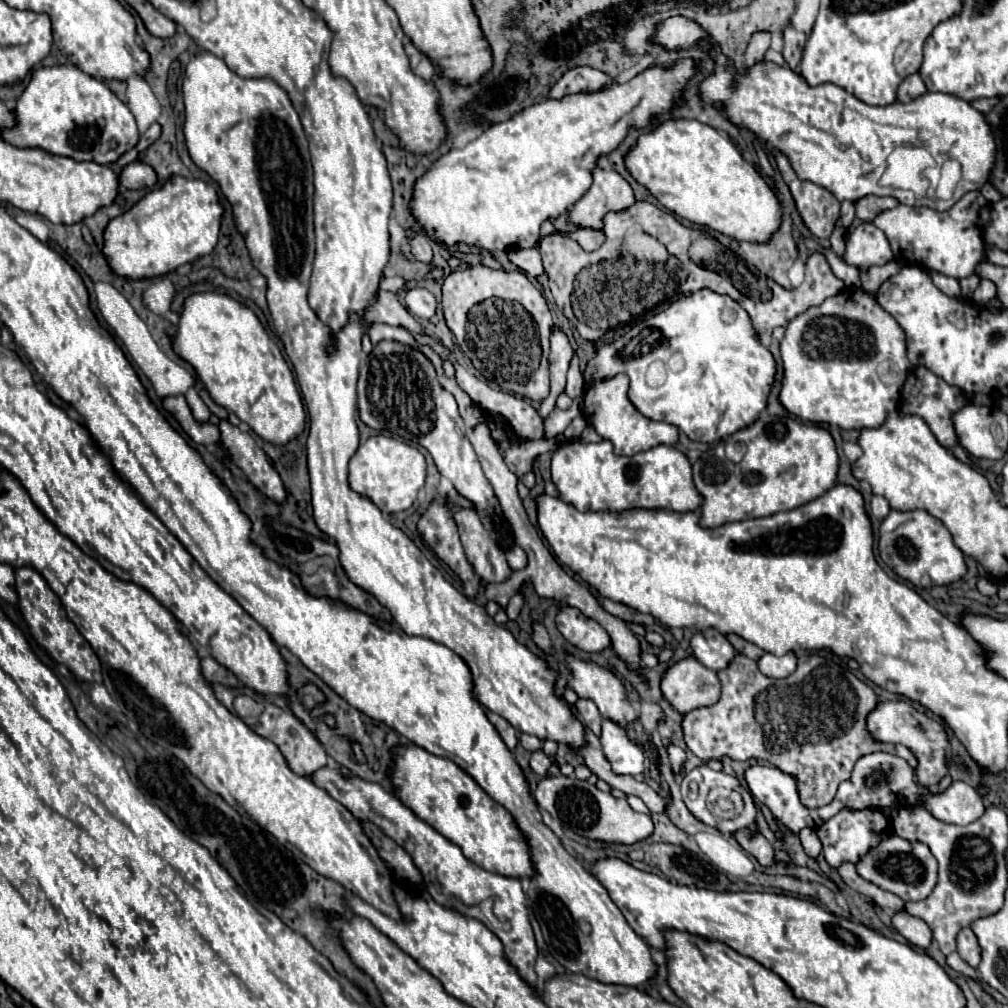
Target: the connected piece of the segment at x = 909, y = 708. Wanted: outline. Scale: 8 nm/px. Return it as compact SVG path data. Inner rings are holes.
M906 700L878 702L878 706L868 712L866 730L878 742L902 744L902 746L910 748L916 754L918 766L920 766L920 782L916 782L918 786L934 788L946 776L946 772L948 772L948 766L946 766L948 736L946 736L946 732L940 722L930 720L926 714L918 712L910 702L906 702Z

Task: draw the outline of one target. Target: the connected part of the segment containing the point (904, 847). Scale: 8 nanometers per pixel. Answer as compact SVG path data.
M888 836L884 838L878 846L870 848L868 854L864 858L860 858L860 862L856 864L858 874L880 886L882 890L888 890L896 896L900 896L904 902L908 900L922 900L926 898L936 884L936 872L938 872L938 864L930 852L930 848L926 848L926 844L922 842L908 842L900 836Z

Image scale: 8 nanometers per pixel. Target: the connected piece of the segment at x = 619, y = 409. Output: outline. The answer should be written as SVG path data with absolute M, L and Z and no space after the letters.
M622 374L610 378L610 380L602 380L602 382L594 384L592 388L588 388L584 394L584 408L586 408L584 418L588 420L588 424L594 426L594 430L604 440L610 440L614 444L614 452L618 456L634 456L638 452L650 450L660 444L674 446L678 442L678 428L674 428L672 424L654 422L654 420L648 420L646 416L642 416L630 404L626 392L628 392L628 380Z

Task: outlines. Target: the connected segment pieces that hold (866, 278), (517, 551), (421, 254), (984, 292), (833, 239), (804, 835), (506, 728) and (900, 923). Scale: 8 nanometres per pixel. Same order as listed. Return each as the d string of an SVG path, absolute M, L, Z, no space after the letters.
M894 260L888 262L888 264L884 264L884 266L872 266L872 268L868 268L868 270L860 270L860 282L862 282L860 288L862 288L866 294L876 295L880 284L882 284L886 278L894 276L898 270L900 270L900 264L894 262Z
M514 546L514 548L506 550L506 558L508 558L508 564L510 564L512 570L518 570L518 568L526 566L526 552L520 546Z
M414 232L412 234L412 254L414 254L414 258L418 260L418 262L424 262L424 264L432 264L432 246L430 246L430 242L422 236L422 234L418 234L418 232Z
M982 280L980 286L978 286L978 290L974 292L972 300L976 304L980 304L980 306L986 306L994 296L996 296L996 284L992 280Z
M838 224L830 236L830 244L832 244L832 252L836 256L842 256L844 252L844 234L846 234L846 228L842 224Z
M804 828L800 832L800 840L802 840L802 846L804 846L804 852L812 858L816 858L820 852L822 852L822 842L820 838L816 836L816 832L812 828Z
M486 710L486 716L488 716L488 720L492 722L492 726L498 730L498 734L502 736L504 744L512 750L512 748L518 744L518 732L516 732L516 730L502 718L502 716L498 716L498 714Z
M900 910L892 916L892 926L914 946L920 950L928 950L932 942L932 932L926 922L910 916L906 910Z

